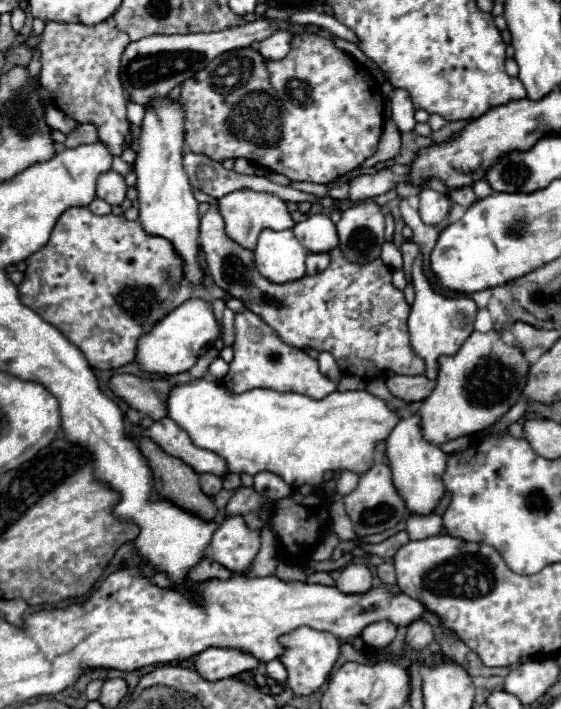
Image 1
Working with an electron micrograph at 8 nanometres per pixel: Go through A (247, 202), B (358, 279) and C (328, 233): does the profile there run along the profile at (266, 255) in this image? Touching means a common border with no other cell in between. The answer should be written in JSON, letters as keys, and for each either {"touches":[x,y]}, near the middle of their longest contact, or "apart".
{"A":{"touches":[270,229]},"B":{"touches":[268,279]},"C":{"touches":[299,241]}}

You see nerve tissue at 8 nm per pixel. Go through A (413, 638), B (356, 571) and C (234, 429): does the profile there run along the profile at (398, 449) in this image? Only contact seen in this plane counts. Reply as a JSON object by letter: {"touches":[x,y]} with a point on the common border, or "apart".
{"A":"apart","B":"apart","C":{"touches":[392,430]}}

